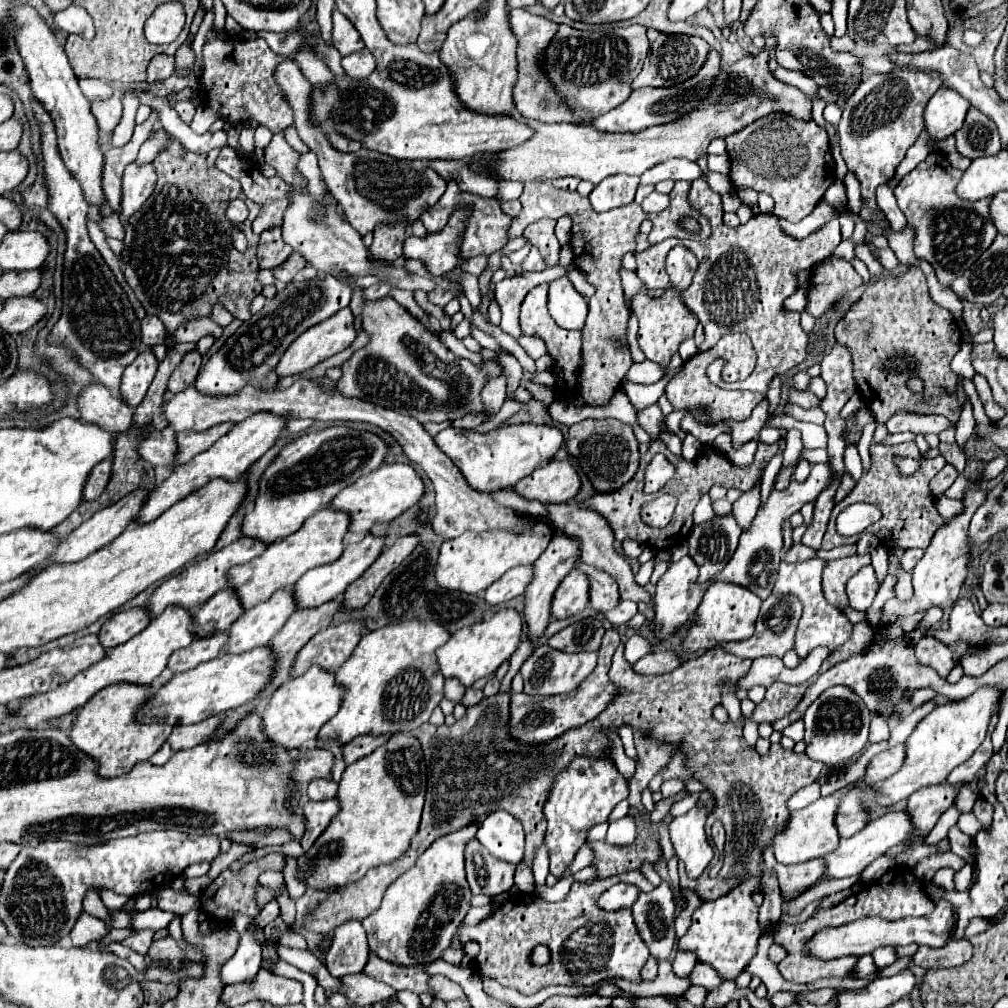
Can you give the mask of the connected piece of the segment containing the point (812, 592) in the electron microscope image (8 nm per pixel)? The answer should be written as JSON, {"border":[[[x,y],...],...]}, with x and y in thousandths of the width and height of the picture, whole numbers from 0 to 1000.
{"border":[[[813,554],[802,556],[802,558],[794,558],[794,560],[774,560],[774,567],[772,567],[772,575],[768,581],[768,587],[786,587],[790,589],[796,599],[798,599],[798,609],[794,613],[792,619],[792,629],[790,629],[790,649],[794,653],[794,657],[804,649],[804,645],[808,645],[810,641],[819,641],[825,647],[835,641],[835,637],[839,637],[839,633],[843,633],[843,625],[845,619],[843,615],[829,605],[827,601],[823,601],[815,589],[815,560],[819,560]]]}

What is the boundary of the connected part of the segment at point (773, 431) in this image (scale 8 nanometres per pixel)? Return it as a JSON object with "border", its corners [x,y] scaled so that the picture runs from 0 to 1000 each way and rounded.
{"border":[[[760,423],[760,425],[754,427],[752,438],[756,438],[756,440],[768,440],[772,435],[774,435],[774,425],[764,425],[764,423]]]}

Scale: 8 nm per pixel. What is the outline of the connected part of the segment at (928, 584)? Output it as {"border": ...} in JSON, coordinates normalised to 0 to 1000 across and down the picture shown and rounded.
{"border":[[[962,480],[960,486],[958,486],[958,492],[956,492],[956,508],[948,514],[944,514],[938,522],[935,522],[921,546],[917,548],[915,556],[909,560],[907,563],[907,591],[903,595],[892,596],[889,593],[885,593],[879,597],[875,604],[874,610],[886,610],[903,611],[903,609],[909,609],[909,607],[919,607],[923,605],[925,601],[933,601],[935,605],[946,601],[946,597],[950,595],[950,589],[952,589],[952,583],[956,579],[956,573],[958,573],[958,567],[960,567],[960,556],[962,556],[962,546],[958,546],[958,530],[960,530],[960,520],[962,520],[962,514],[964,510],[970,506],[970,502],[978,496],[978,486],[972,482],[972,480]]]}

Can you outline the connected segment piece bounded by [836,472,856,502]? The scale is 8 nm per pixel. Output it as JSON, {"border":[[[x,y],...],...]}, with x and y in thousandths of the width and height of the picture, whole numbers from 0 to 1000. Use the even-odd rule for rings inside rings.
{"border":[[[839,468],[837,470],[837,474],[835,474],[835,478],[833,478],[833,482],[831,482],[831,490],[829,490],[829,498],[833,498],[833,496],[837,496],[845,486],[847,486],[847,482],[849,482],[849,476]]]}

